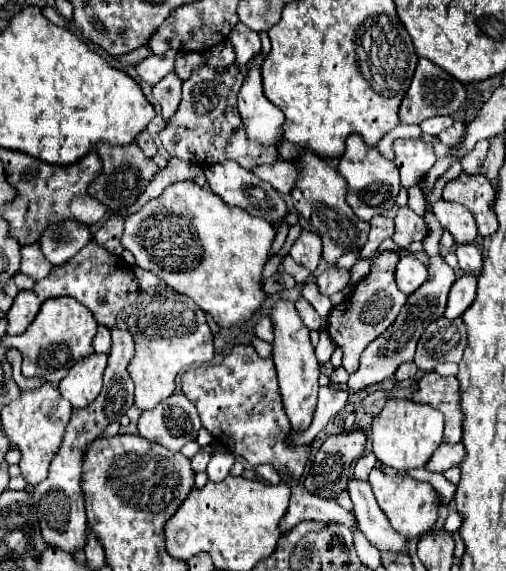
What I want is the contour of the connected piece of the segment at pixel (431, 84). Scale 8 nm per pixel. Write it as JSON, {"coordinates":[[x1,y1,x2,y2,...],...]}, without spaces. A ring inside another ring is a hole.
{"coordinates":[[419,58,411,88,405,94,403,104,399,108,399,118,403,124,421,124,431,116,451,116,461,108,463,102,465,102,465,86,451,74,447,74,443,68,435,66,431,60]]}

